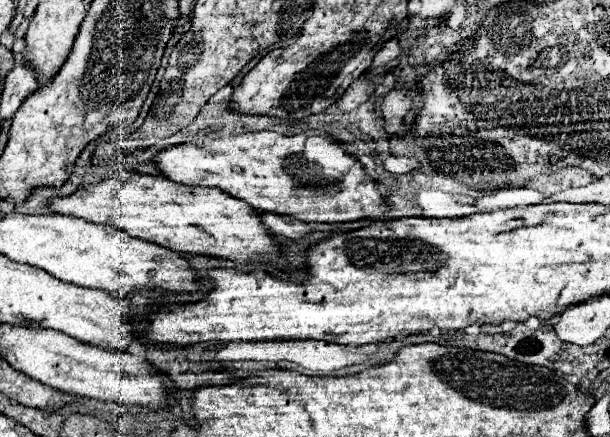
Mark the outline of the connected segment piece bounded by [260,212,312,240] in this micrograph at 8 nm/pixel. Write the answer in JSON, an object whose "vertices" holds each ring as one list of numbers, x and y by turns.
{"vertices":[[266,212,266,214,260,214,260,218,268,230,272,230,288,240,302,240,304,236,308,236,312,232,310,224,300,222,296,218,290,218,290,216,276,216,276,214]]}

